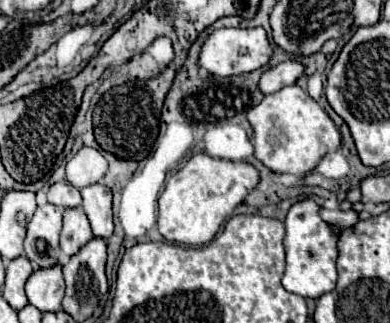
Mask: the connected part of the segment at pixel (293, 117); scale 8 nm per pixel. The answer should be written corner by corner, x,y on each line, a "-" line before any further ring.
286,85
276,93
266,95
248,111
252,125
254,157
278,175
304,177
312,173
324,155
334,153
342,145
342,137
328,113
298,85

